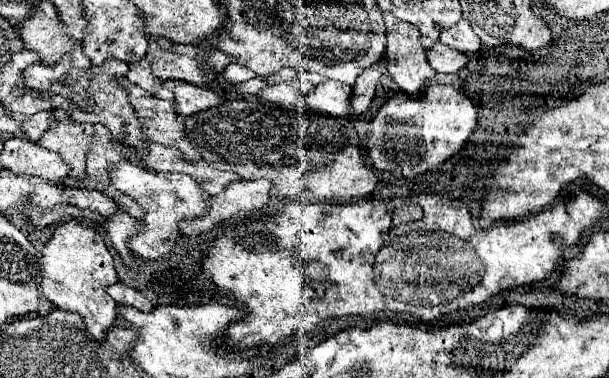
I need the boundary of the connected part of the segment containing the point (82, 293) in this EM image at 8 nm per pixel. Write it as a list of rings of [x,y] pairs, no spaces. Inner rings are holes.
[[[67,221],[59,225],[43,247],[43,285],[41,291],[63,311],[75,311],[83,317],[85,328],[96,340],[102,340],[117,317],[117,301],[107,295],[107,287],[117,283],[113,257],[103,237],[87,223]]]

